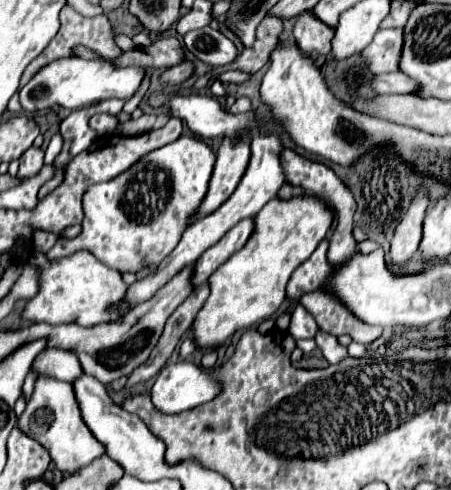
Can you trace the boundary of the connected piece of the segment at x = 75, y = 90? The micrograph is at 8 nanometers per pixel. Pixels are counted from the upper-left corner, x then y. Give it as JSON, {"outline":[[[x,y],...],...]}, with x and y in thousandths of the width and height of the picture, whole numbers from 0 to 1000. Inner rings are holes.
{"outline":[[[173,114],[160,118],[133,118],[98,135],[49,184],[44,184],[44,208],[49,220],[62,229],[98,224],[120,212],[133,212],[151,224],[173,224],[186,216],[204,216],[213,208],[239,204],[239,200],[266,200],[288,204],[302,184],[310,180],[310,167],[319,159],[319,139],[306,135],[253,135],[248,127],[226,122],[186,122]]]}

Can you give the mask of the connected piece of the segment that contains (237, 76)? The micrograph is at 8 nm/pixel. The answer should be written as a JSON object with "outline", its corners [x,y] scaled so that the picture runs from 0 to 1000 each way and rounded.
{"outline":[[[510,143],[510,145],[492,149],[483,161],[494,169],[501,169],[501,167],[537,169],[550,163],[554,155],[557,151],[545,151],[528,143],[519,143],[519,145]]]}

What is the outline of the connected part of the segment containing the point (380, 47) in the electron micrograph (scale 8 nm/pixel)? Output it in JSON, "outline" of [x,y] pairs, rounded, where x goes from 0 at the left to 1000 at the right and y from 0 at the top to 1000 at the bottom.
{"outline":[[[891,57],[838,61],[829,82],[820,86],[820,94],[807,98],[803,114],[829,151],[887,143],[882,131],[887,131],[887,106],[891,106],[891,90],[896,90],[891,69],[896,69]]]}

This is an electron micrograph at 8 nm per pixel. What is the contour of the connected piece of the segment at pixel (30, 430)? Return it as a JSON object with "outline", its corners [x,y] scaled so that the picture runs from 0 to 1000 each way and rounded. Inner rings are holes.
{"outline":[[[84,771],[75,804],[67,808],[58,837],[40,853],[40,873],[53,878],[67,894],[84,898],[102,918],[111,918],[124,955],[137,963],[169,963],[182,951],[195,951],[208,935],[231,927],[231,910],[208,894],[177,849],[160,784],[129,771]]]}

